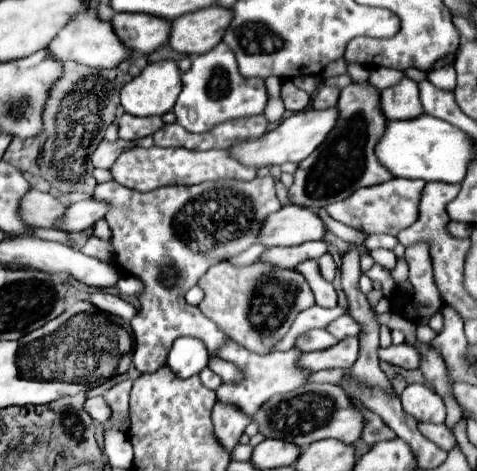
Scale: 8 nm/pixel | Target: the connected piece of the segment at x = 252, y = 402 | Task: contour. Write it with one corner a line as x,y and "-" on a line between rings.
227,340
227,346
219,348
217,356
227,362
233,362
243,374
243,378
239,382
229,382
229,384
223,384
221,388
217,388
217,398
237,404
247,416
253,416
253,412
257,412
257,408
265,400
269,400
269,396
295,390
295,388
307,384
307,378
311,376
311,370
305,370
305,368
301,370
301,366
299,366
299,358
303,356
299,350
271,352
269,356
257,356
253,352
245,352
245,348
241,348
237,342

